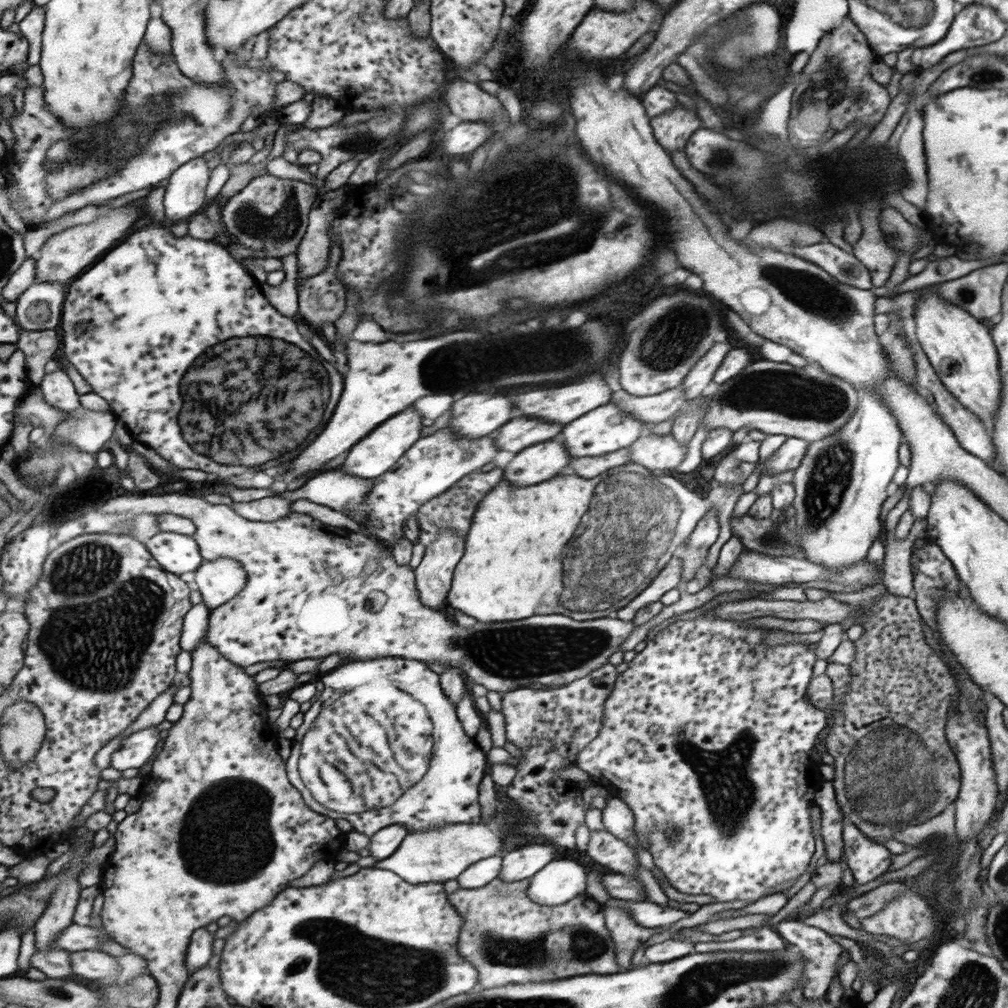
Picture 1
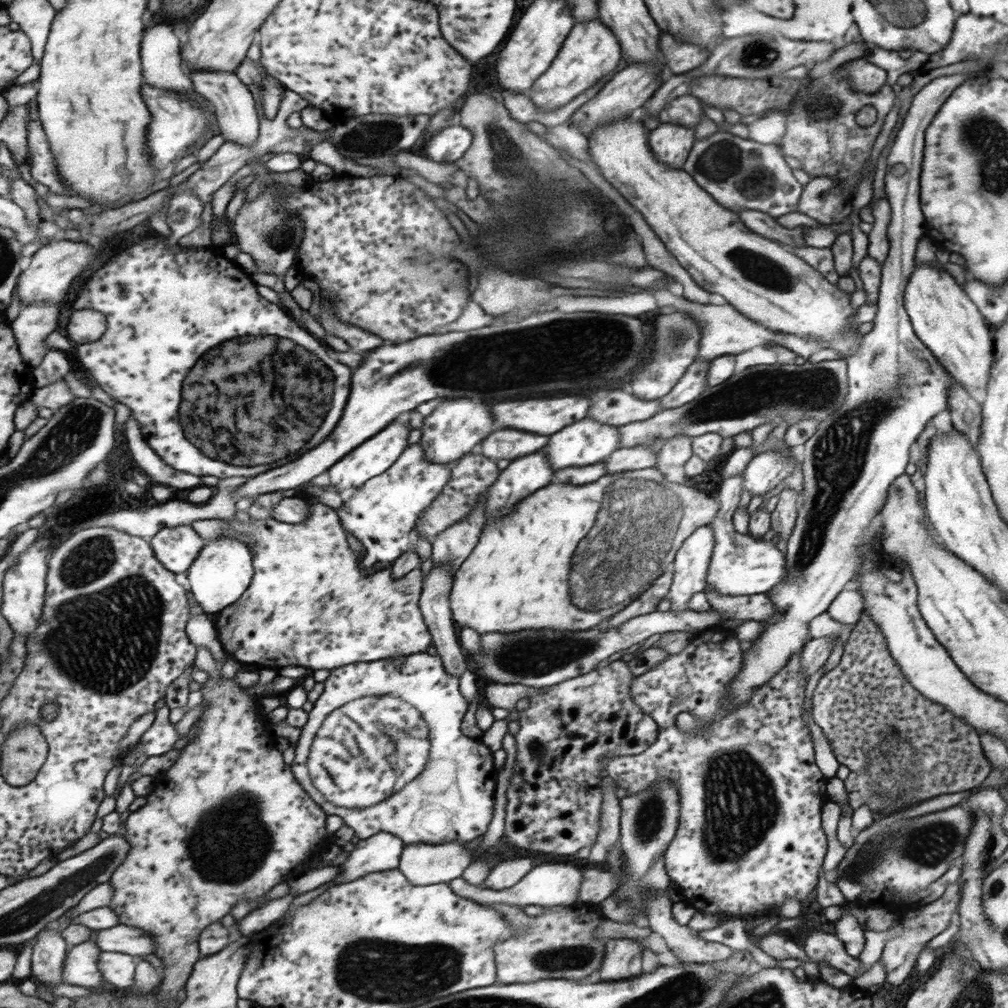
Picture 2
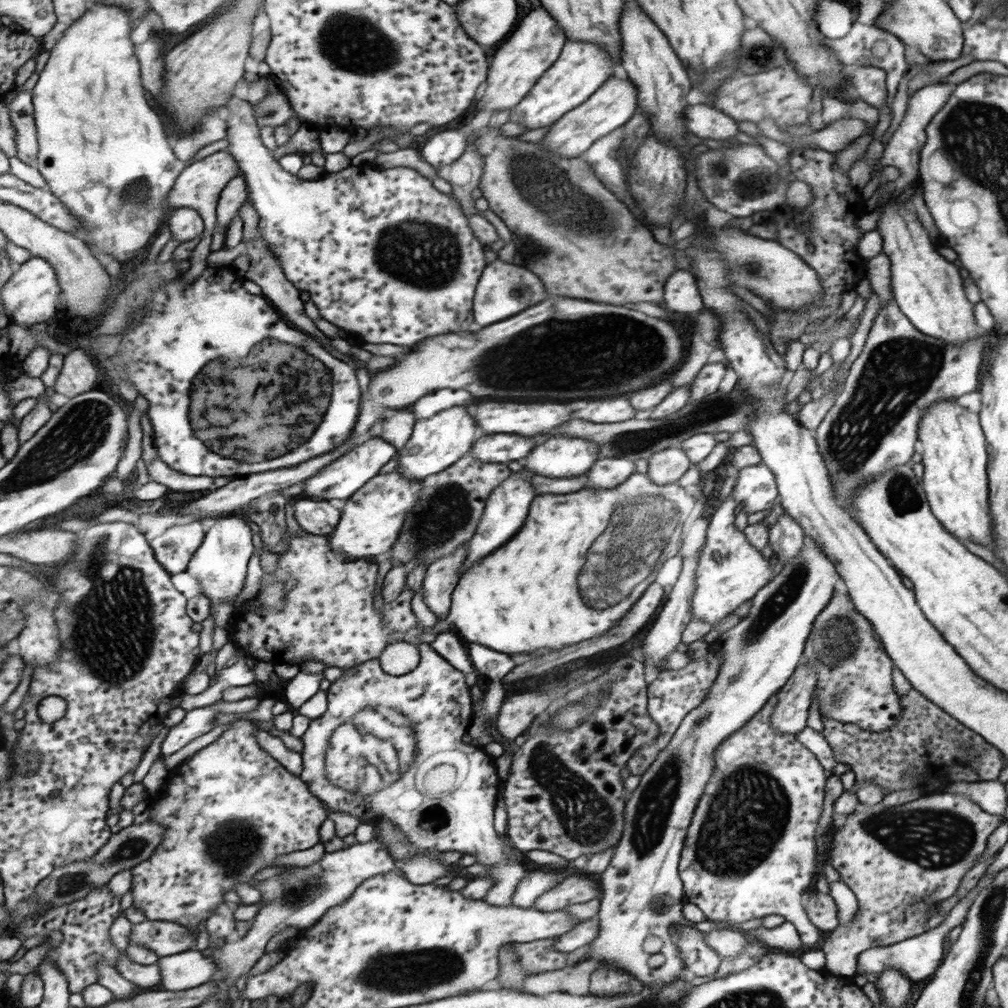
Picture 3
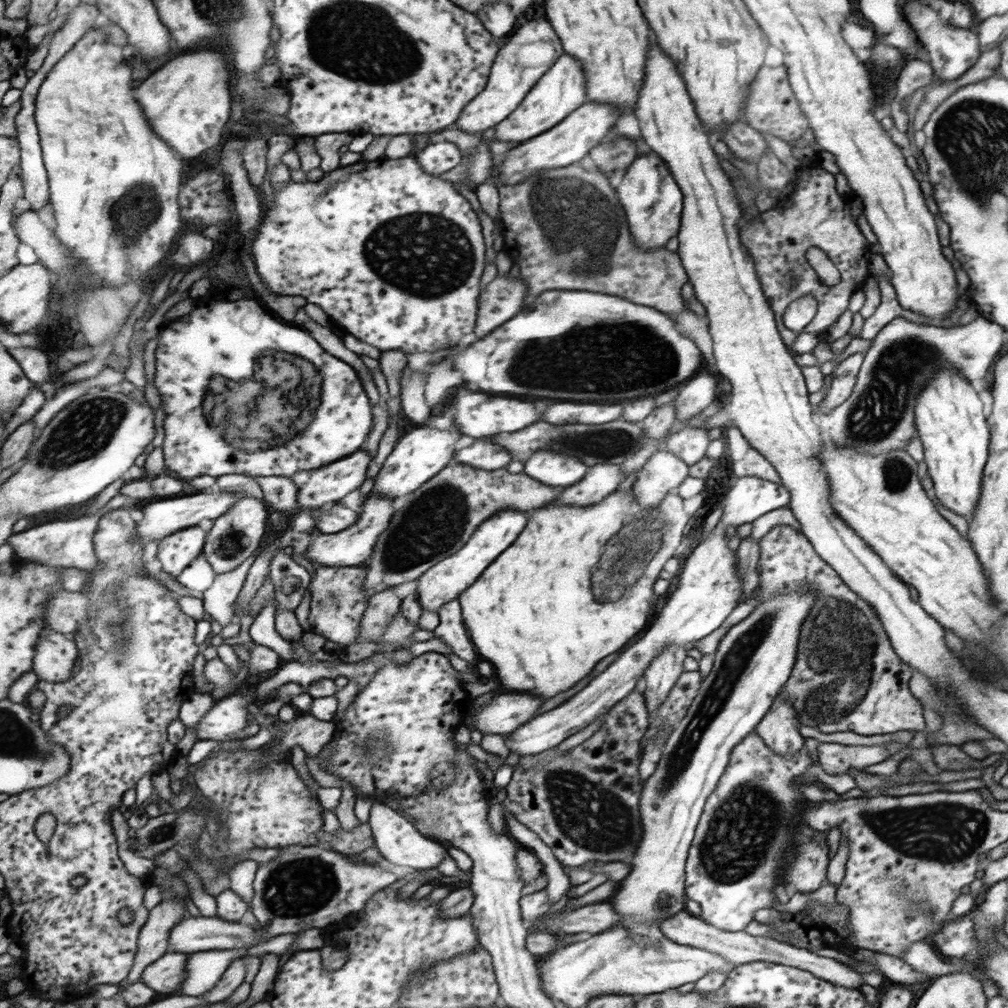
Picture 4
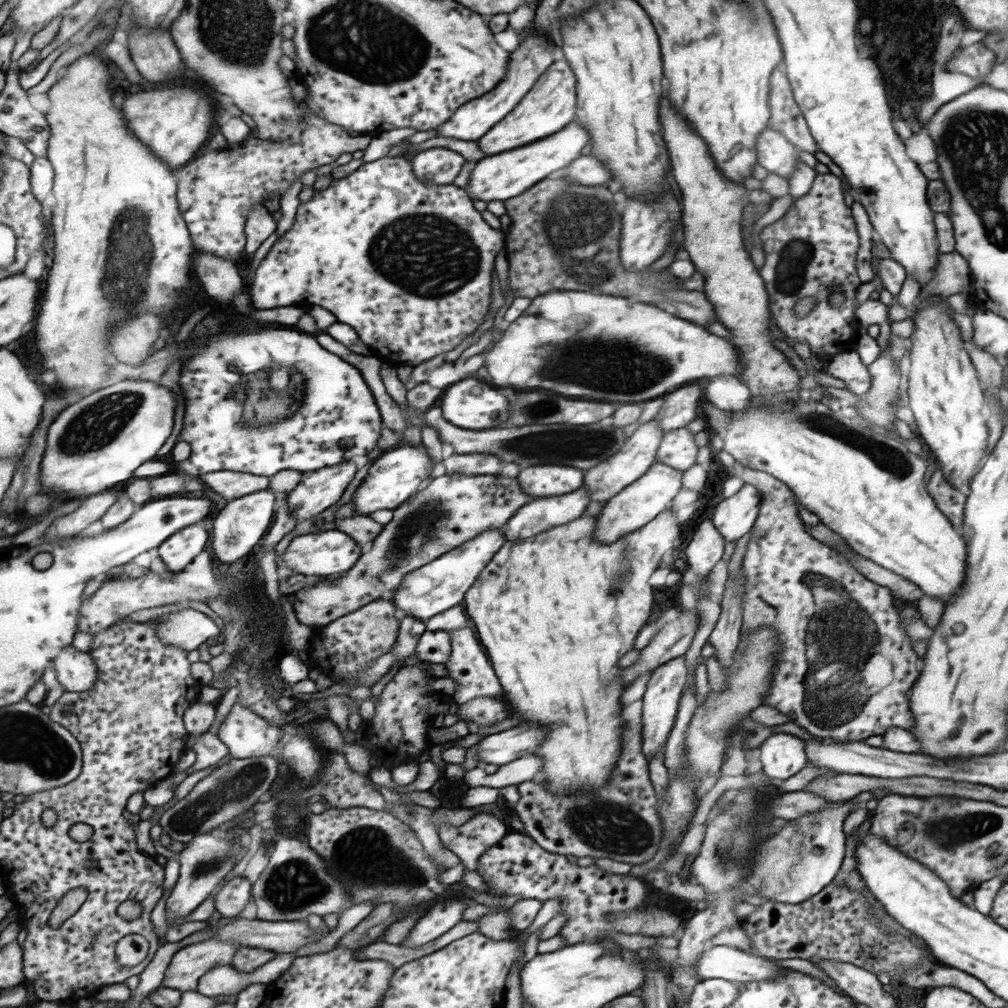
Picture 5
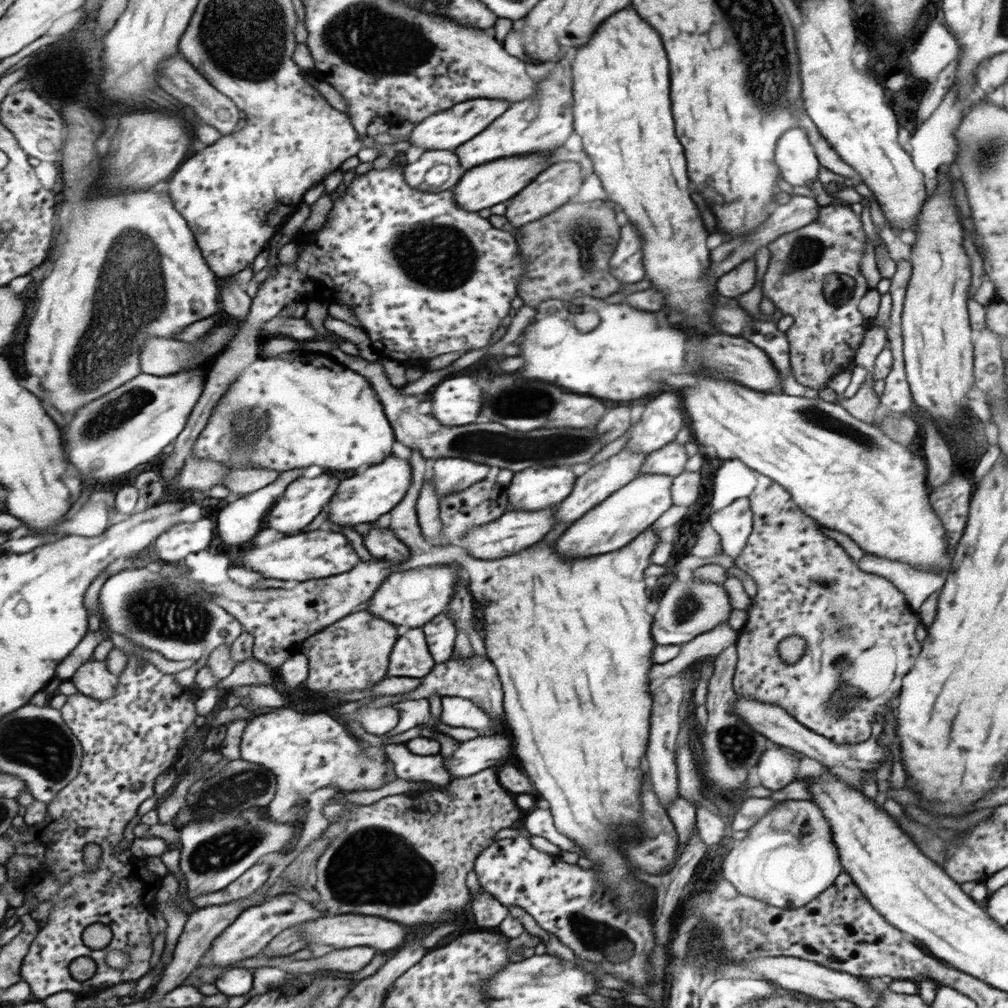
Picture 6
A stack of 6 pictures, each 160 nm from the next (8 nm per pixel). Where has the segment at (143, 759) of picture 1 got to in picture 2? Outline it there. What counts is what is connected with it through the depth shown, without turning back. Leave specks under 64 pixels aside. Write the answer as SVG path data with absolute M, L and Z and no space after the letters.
M166 704L155 712L151 726L141 735L132 747L134 756L161 756L173 751L175 742L181 739L175 725L169 720L169 708Z

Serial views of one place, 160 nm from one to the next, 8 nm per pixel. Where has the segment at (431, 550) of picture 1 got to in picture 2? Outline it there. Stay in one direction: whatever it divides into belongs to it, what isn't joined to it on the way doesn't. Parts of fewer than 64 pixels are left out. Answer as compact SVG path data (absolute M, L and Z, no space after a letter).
M445 563L442 565L434 564L430 573L424 577L424 589L420 598L420 607L434 638L433 645L437 648L437 653L440 657L444 659L447 673L459 679L465 672L465 658L461 655L458 635L455 634L455 628L453 628L453 619L448 603L451 587L452 578L450 577L448 566Z

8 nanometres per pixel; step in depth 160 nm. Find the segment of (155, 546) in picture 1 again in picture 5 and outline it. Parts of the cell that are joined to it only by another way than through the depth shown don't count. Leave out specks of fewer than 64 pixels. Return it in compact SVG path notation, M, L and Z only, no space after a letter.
M199 524L181 530L181 534L175 534L168 540L165 546L160 546L159 552L163 556L161 559L169 566L169 570L175 570L175 572L189 566L205 550L207 542L210 542L209 532Z

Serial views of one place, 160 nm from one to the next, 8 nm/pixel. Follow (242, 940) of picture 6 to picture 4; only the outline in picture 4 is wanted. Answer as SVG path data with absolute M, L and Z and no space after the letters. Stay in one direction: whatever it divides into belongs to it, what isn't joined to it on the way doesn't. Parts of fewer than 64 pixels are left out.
M188 952L167 953L144 970L142 981L165 996L180 993L189 955Z

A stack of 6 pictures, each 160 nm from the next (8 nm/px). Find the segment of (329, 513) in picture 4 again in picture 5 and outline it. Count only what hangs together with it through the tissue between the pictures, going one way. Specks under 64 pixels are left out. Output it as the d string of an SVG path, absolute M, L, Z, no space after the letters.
M353 514L351 517L336 519L335 522L337 530L345 531L361 546L365 544L367 550L372 549L384 529L383 525L372 520L369 515Z

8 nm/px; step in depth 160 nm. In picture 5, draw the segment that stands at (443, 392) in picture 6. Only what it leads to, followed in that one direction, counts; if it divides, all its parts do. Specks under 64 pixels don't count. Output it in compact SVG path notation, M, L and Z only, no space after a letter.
M465 378L465 380L459 380L455 384L451 384L445 394L442 395L438 405L442 409L444 419L465 430L485 430L485 428L497 428L497 426L503 426L503 422L507 420L509 416L509 406L507 406L507 400L487 388L485 384L473 380L473 378Z

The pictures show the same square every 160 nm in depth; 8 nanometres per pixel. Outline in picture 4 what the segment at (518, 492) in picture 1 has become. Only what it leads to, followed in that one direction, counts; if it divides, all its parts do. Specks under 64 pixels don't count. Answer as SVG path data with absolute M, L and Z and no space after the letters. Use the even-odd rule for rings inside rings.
M625 482L625 490L613 491L605 498L602 498L595 504L589 506L569 506L559 503L547 503L547 506L531 509L527 512L527 524L524 526L521 538L508 546L499 557L485 568L481 578L469 585L456 598L460 605L460 614L464 623L465 630L468 631L468 637L475 647L476 652L482 660L487 660L493 668L495 680L507 690L521 690L529 692L529 695L541 696L544 702L547 698L571 688L575 682L579 682L583 676L587 676L589 668L599 668L608 659L613 657L613 652L625 646L641 628L645 627L647 620L647 608L650 606L652 596L652 584L658 578L658 572L662 569L664 562L675 556L675 548L679 546L683 536L683 529L692 519L692 515L683 511L683 499L678 494L669 494L663 496L655 509L642 509L633 496L633 485L636 482ZM591 570L597 570L593 574L591 582L597 582L597 588L589 590L589 576Z

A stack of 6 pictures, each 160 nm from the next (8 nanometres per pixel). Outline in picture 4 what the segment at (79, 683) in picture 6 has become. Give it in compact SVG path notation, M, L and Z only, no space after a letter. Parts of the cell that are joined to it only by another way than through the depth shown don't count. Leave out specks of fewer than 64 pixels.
M47 628L36 648L35 672L42 682L69 682L76 672L80 649L68 635Z

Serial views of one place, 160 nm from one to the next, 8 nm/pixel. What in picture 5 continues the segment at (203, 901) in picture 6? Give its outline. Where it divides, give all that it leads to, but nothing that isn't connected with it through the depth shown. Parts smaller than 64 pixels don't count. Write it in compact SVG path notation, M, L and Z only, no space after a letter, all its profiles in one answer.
M241 876L227 882L215 895L217 916L239 916L251 900L253 887L253 882Z

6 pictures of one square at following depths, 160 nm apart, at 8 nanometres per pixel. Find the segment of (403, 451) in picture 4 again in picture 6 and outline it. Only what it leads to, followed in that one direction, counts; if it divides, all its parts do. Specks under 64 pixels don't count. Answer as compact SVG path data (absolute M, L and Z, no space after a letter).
M393 455L379 464L352 474L349 478L343 476L337 492L339 498L333 498L331 502L331 518L328 518L328 522L341 526L355 526L365 522L373 523L381 518L381 514L391 513L409 492L413 484L413 471L410 460Z

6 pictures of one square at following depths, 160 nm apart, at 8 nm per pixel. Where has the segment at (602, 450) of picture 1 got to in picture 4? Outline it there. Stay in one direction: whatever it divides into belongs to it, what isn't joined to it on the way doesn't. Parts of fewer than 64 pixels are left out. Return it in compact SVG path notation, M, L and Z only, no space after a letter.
M551 450L533 452L525 460L523 474L541 484L565 488L582 480L586 465L573 455L557 454Z

